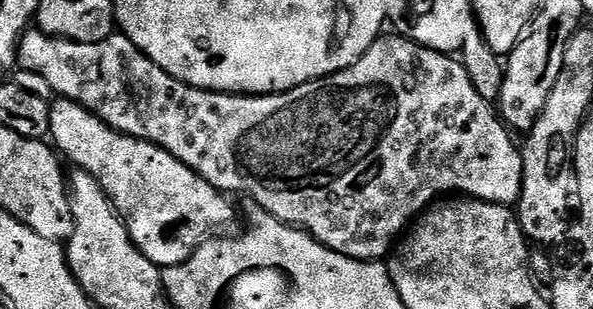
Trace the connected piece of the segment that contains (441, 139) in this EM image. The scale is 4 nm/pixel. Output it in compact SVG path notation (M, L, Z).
M29 30L17 45L17 64L20 71L39 74L39 78L47 81L47 86L51 86L54 94L66 100L73 100L76 104L82 104L87 111L95 113L104 124L111 126L116 132L133 136L136 140L146 140L167 150L172 156L179 158L179 162L195 170L195 174L211 182L211 186L215 186L221 192L238 192L241 196L250 196L256 207L267 210L284 224L301 228L323 246L339 254L347 254L347 258L384 261L398 243L402 233L438 198L446 194L460 194L465 198L513 206L520 200L523 186L521 148L513 145L510 129L503 123L494 105L480 96L462 61L452 55L424 48L408 36L392 35L378 36L376 42L367 50L367 54L349 68L331 74L323 80L309 80L303 86L293 88L289 92L276 94L230 94L208 92L206 88L192 88L190 84L179 82L179 78L167 74L167 70L155 66L155 62L151 62L151 58L147 58L147 54L143 54L139 46L135 46L135 42L131 42L123 34L114 34L103 42L84 44L60 40L57 36L49 36L40 30Z

